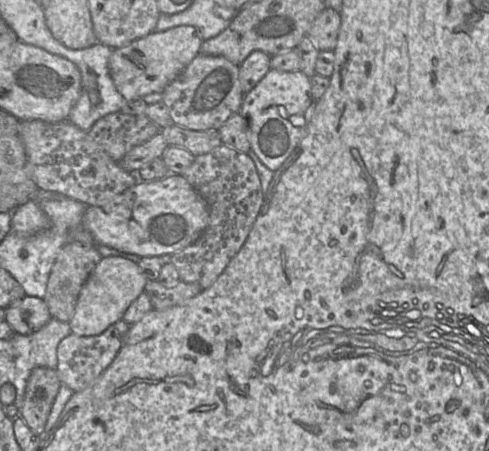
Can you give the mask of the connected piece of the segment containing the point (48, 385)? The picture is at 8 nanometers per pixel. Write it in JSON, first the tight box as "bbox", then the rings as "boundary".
{"bbox":[19,367,60,434],"boundary":[[[37,367],[31,371],[19,417],[32,432],[45,434],[45,424],[60,387],[55,369]]]}

